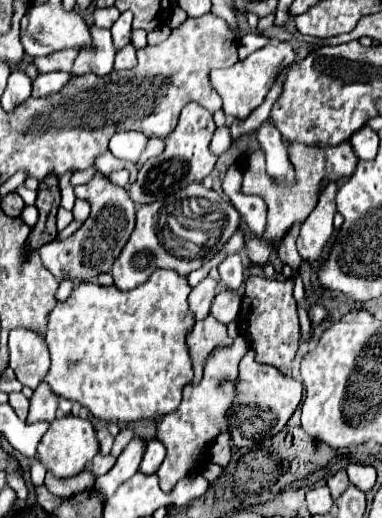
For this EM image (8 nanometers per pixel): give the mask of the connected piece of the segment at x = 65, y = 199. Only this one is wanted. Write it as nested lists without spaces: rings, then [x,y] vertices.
[[[71,171],[71,173],[63,173],[63,175],[59,177],[59,188],[61,195],[60,205],[63,209],[69,209],[69,211],[73,209],[76,200],[74,188],[69,185],[69,179],[71,179],[71,175],[73,175],[73,173],[75,173],[75,171]]]

